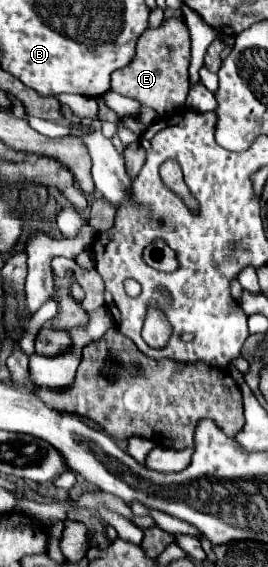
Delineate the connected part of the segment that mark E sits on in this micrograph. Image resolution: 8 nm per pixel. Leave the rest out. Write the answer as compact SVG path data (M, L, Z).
M168 19L158 29L146 29L136 43L134 59L114 71L110 81L110 91L124 97L134 97L142 105L154 109L160 117L166 117L172 111L184 109L186 95L190 89L188 81L188 63L190 63L190 33L184 21Z

